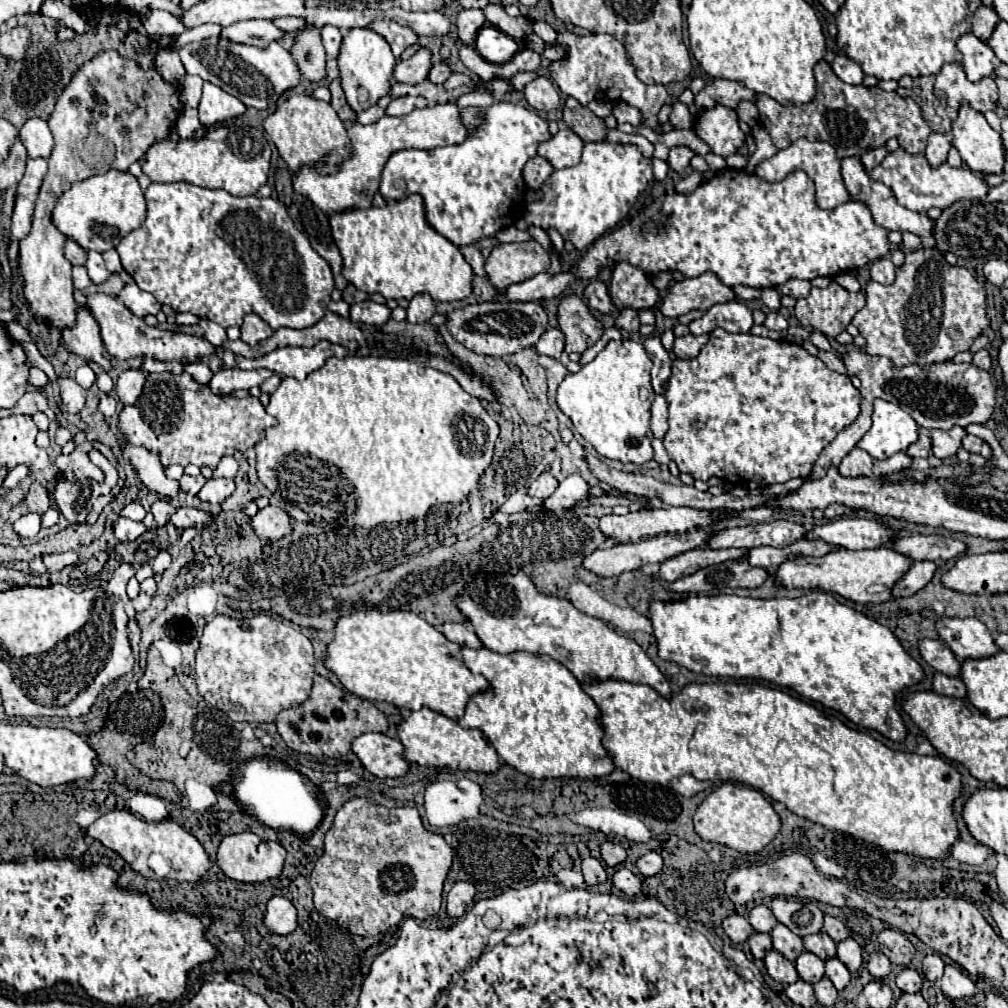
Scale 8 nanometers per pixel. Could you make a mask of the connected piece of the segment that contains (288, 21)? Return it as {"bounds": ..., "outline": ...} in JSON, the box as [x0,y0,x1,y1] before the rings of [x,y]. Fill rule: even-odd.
{"bounds":[273,16,307,34],"outline":[[[287,16],[287,18],[277,18],[273,20],[281,30],[285,30],[287,34],[295,34],[299,28],[303,30],[307,26],[305,18],[297,18],[297,16]]]}

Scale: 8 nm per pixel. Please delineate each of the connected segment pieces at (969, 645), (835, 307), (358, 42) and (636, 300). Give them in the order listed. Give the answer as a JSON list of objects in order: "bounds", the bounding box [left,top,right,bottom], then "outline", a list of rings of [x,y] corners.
[{"bounds":[937,618,999,660],"outline":[[[941,618],[937,632],[959,660],[989,658],[999,652],[991,632],[977,618]]]},{"bounds":[795,280,865,338],"outline":[[[831,280],[827,288],[811,288],[807,298],[799,298],[795,304],[795,316],[799,324],[811,326],[827,338],[835,338],[863,306],[865,292],[847,292]]]},{"bounds":[339,28,395,112],"outline":[[[351,28],[343,36],[343,46],[339,52],[339,72],[341,72],[341,86],[347,98],[347,104],[355,112],[363,112],[369,106],[377,104],[379,98],[387,96],[391,90],[391,78],[395,68],[395,58],[391,54],[391,48],[385,38],[379,38],[379,34],[371,32],[369,28]]]},{"bounds":[609,262,659,310],"outline":[[[619,262],[611,276],[609,296],[619,310],[623,308],[645,310],[655,306],[659,292],[641,268],[629,262]]]}]

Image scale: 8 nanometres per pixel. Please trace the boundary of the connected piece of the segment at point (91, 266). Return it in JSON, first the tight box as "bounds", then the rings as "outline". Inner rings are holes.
{"bounds":[85,252,109,284],"outline":[[[89,252],[89,260],[87,260],[85,268],[87,268],[87,272],[89,272],[89,278],[91,278],[95,284],[101,284],[101,282],[105,282],[105,280],[109,278],[109,272],[107,272],[105,262],[103,262],[103,258],[101,258],[99,252]]]}

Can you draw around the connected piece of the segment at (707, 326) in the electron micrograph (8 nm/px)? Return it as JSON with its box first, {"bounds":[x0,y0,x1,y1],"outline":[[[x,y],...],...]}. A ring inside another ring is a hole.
{"bounds":[689,300,753,334],"outline":[[[737,300],[711,306],[701,318],[689,322],[691,334],[709,334],[715,328],[723,328],[727,332],[749,332],[753,326],[751,310]]]}

